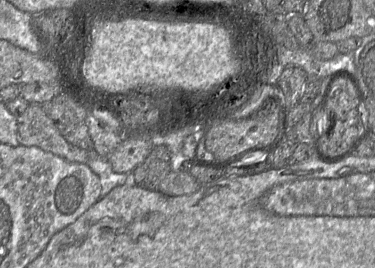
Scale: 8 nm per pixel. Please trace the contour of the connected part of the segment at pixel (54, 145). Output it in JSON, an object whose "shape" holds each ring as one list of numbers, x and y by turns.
{"shape":[[29,104,17,117,18,139,22,146,35,146,69,162,87,164,90,153,70,144,40,104]]}

